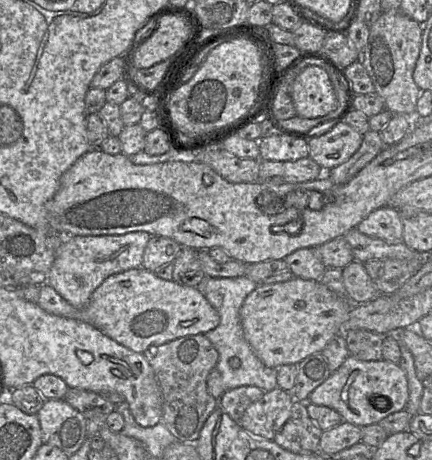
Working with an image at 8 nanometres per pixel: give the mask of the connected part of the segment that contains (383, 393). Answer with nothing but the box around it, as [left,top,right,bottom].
[307,355,408,427]

